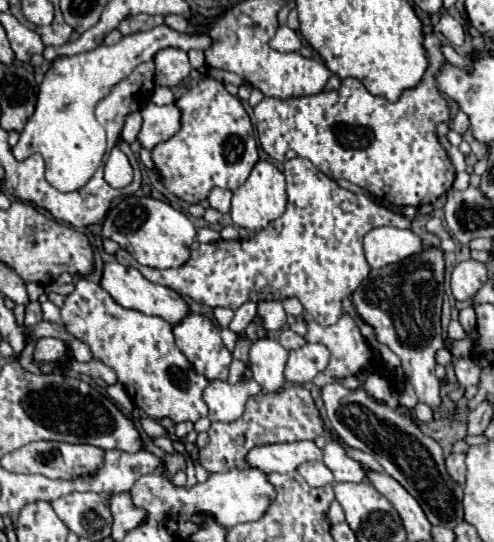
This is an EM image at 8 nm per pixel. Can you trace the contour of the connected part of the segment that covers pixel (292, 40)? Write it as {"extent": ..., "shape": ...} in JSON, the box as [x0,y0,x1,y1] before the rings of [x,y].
{"extent":[268,25,302,53],"shape":[[[280,25],[276,35],[268,41],[268,45],[280,53],[288,53],[288,51],[300,51],[302,43],[300,43],[300,37],[296,35],[296,31],[292,31],[290,27],[286,25]]]}

